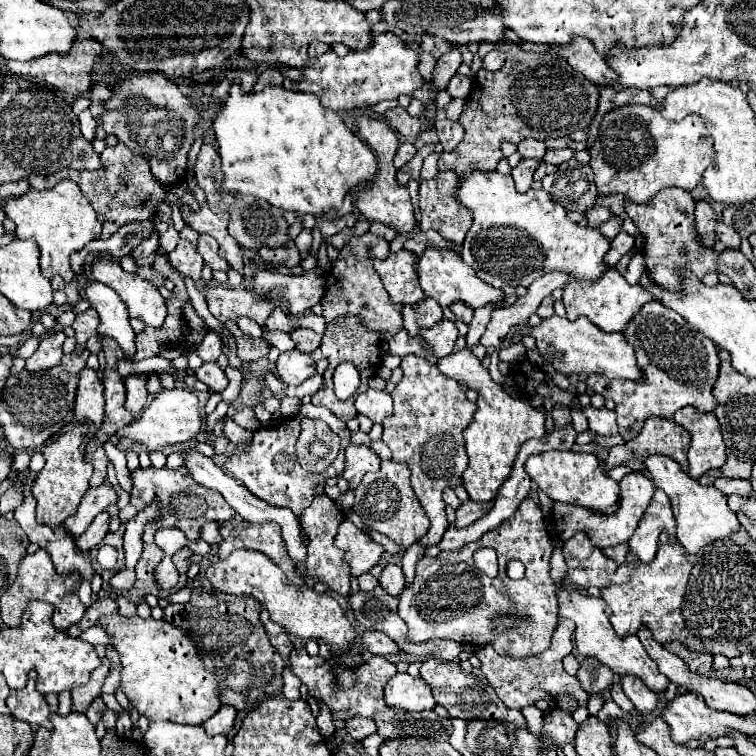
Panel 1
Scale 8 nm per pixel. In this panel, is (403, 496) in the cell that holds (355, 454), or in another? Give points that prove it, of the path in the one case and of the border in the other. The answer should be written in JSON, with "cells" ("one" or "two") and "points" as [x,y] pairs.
{"cells":"two","points":[[354,488],[356,488],[362,482],[364,475],[367,475],[369,472],[379,471],[381,462],[383,461]]}

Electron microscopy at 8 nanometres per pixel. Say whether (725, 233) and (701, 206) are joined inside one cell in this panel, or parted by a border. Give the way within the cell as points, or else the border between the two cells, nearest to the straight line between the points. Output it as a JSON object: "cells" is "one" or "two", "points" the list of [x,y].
{"cells":"two","points":[[718,239],[715,228],[717,222],[721,220]]}

